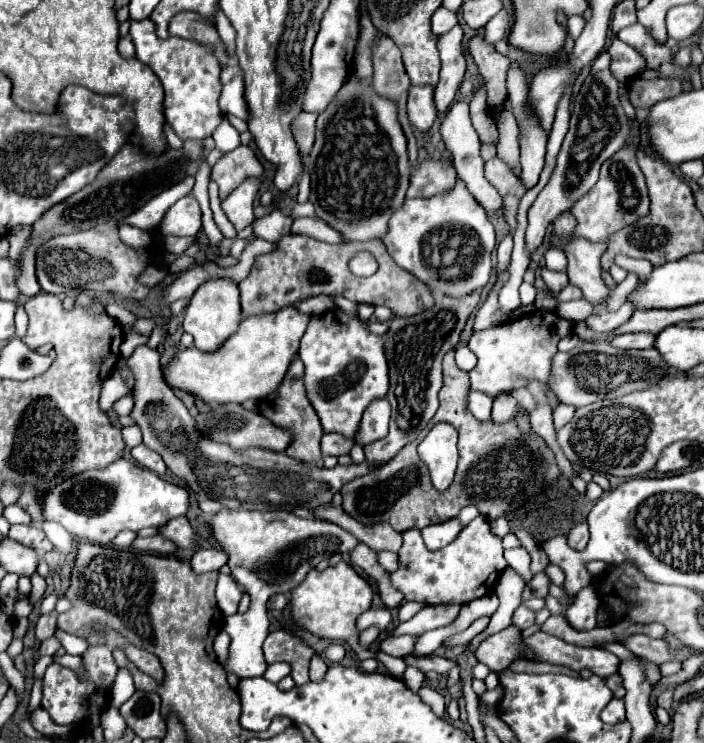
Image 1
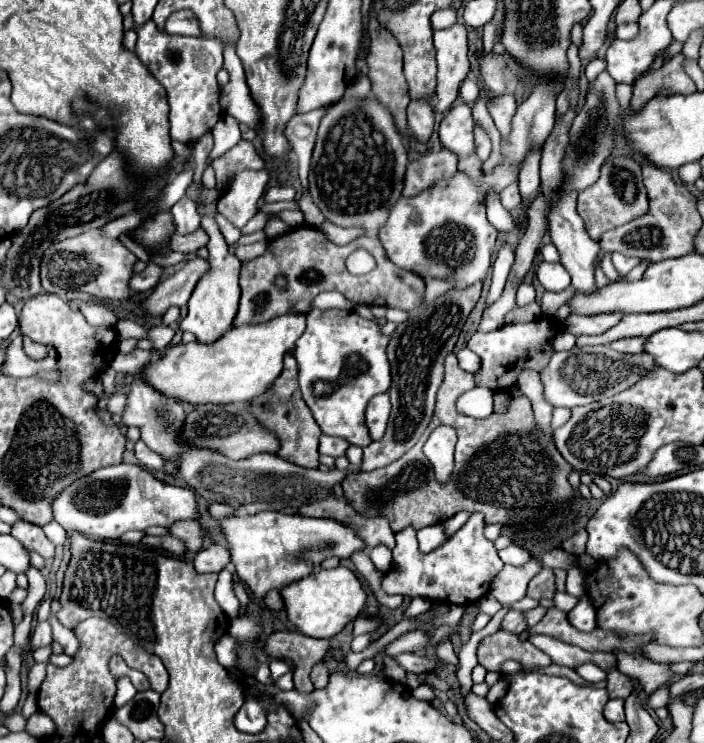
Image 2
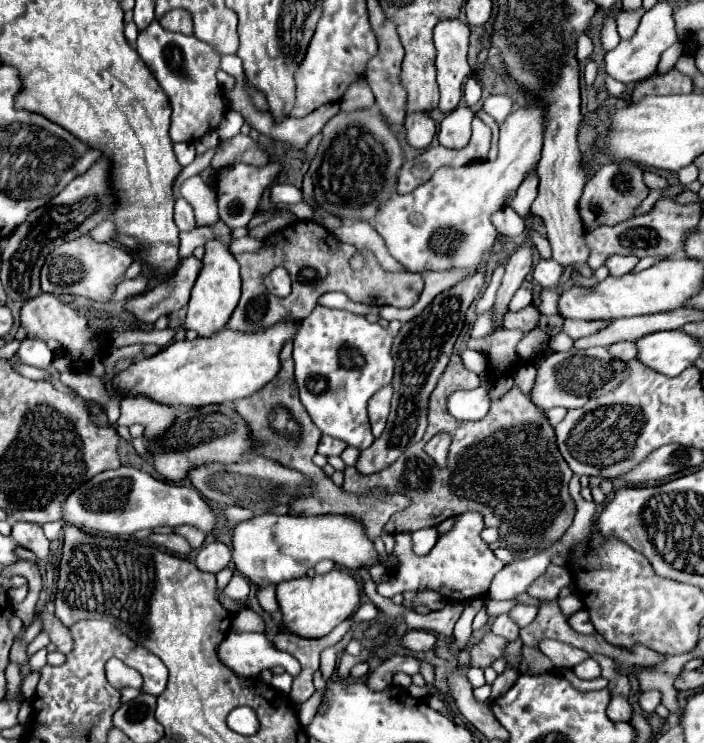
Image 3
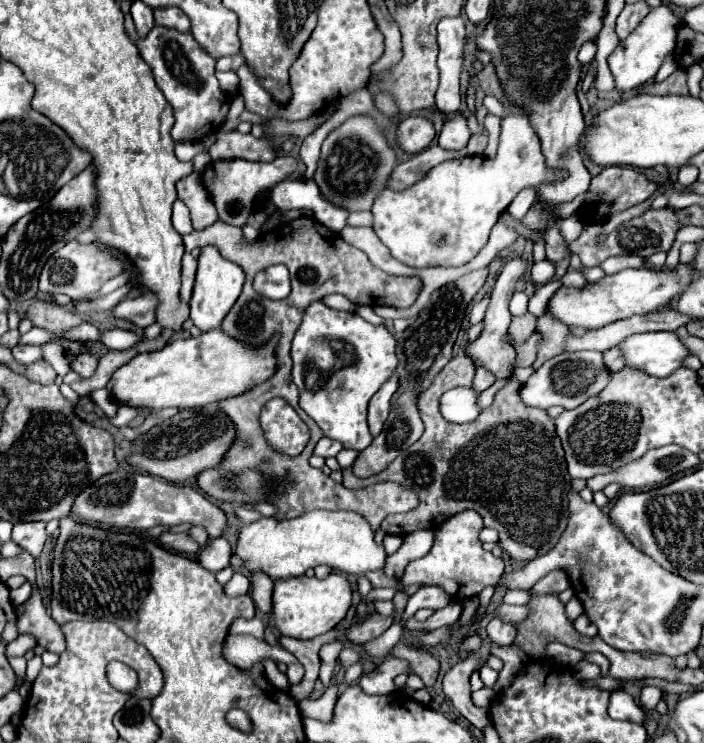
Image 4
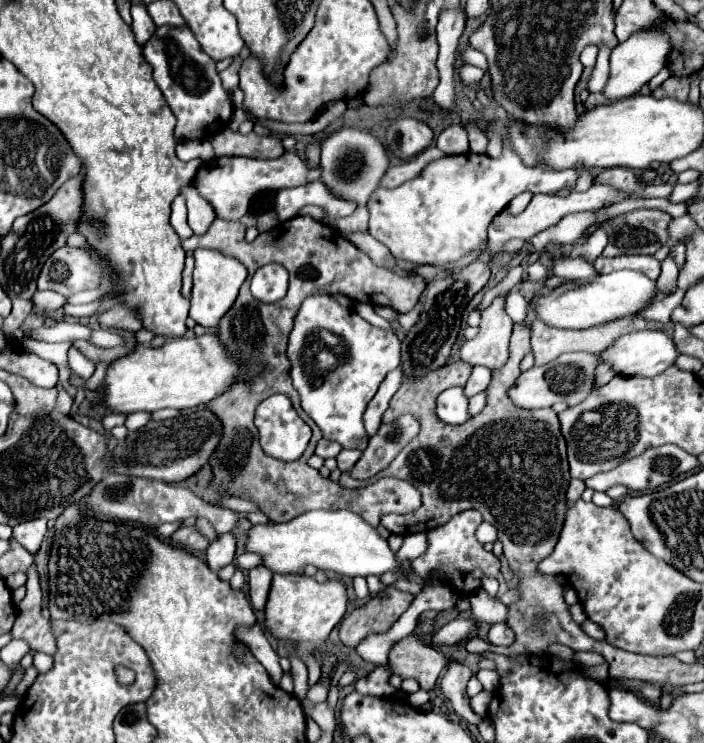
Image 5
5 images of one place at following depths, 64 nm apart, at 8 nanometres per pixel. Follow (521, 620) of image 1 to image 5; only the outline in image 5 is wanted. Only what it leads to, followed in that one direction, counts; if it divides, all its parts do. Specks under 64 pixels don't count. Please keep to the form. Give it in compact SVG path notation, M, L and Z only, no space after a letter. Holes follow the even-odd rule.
M498 622L498 624L490 626L488 640L490 640L492 646L510 646L514 642L514 632L512 632L512 628L508 624Z

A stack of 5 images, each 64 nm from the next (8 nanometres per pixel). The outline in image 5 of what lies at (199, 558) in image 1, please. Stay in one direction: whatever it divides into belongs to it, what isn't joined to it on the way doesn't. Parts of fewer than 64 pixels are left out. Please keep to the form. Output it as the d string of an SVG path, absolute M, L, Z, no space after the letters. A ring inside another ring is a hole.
M230 532L218 536L214 542L210 542L210 546L206 550L208 568L218 572L220 568L224 568L226 564L230 564L234 560L234 552L236 552L236 538Z

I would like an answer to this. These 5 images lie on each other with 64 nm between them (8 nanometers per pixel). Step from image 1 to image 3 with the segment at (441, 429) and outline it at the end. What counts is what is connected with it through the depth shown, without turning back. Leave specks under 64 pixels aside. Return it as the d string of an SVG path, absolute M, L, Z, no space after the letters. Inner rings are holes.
M436 434L428 440L426 452L432 456L434 462L438 462L440 468L446 468L448 462L448 448L450 448L450 436L448 434Z

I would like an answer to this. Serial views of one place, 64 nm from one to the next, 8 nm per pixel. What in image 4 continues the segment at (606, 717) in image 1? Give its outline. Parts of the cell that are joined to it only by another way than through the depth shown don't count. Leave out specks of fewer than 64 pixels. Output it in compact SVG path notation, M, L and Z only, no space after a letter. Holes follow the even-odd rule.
M614 690L612 692L608 714L614 720L628 720L628 722L636 722L636 724L644 722L644 710L624 690Z

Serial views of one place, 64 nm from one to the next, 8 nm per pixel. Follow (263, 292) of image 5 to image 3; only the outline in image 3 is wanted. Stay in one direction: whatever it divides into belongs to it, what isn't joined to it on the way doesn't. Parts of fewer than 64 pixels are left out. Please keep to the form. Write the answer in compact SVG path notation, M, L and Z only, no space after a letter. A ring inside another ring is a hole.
M283 267L272 270L272 274L264 278L266 288L268 288L272 294L279 297L286 297L290 293L291 283L290 275Z

